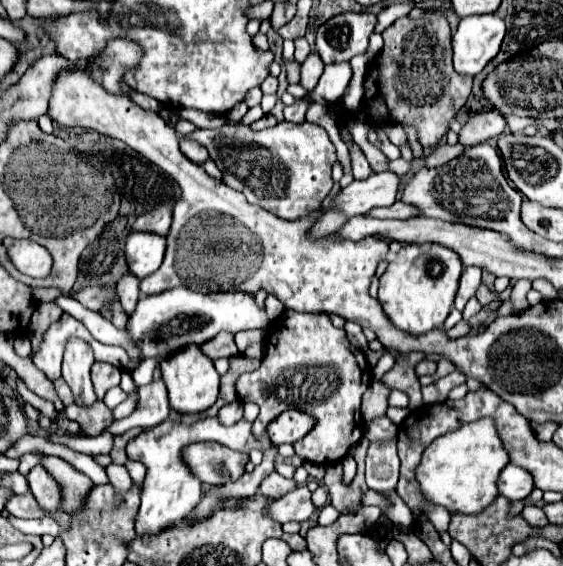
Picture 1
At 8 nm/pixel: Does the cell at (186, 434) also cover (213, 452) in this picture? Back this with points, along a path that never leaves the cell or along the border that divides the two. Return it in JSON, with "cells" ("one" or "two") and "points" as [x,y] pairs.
{"cells":"two","points":[[205,487],[200,478],[193,473],[188,462],[183,459],[183,452],[187,445],[205,441],[216,441],[235,451],[248,453]]}

